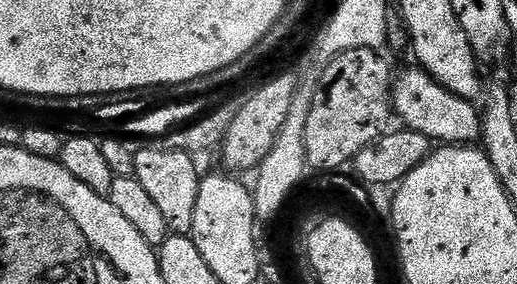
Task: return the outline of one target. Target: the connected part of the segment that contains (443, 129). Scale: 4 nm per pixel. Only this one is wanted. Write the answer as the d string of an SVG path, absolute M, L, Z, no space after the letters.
M412 67L394 78L391 86L391 103L396 118L403 120L408 129L425 135L432 143L445 145L474 146L483 135L483 119L480 106L474 100L453 95L437 79L433 79L425 70Z

